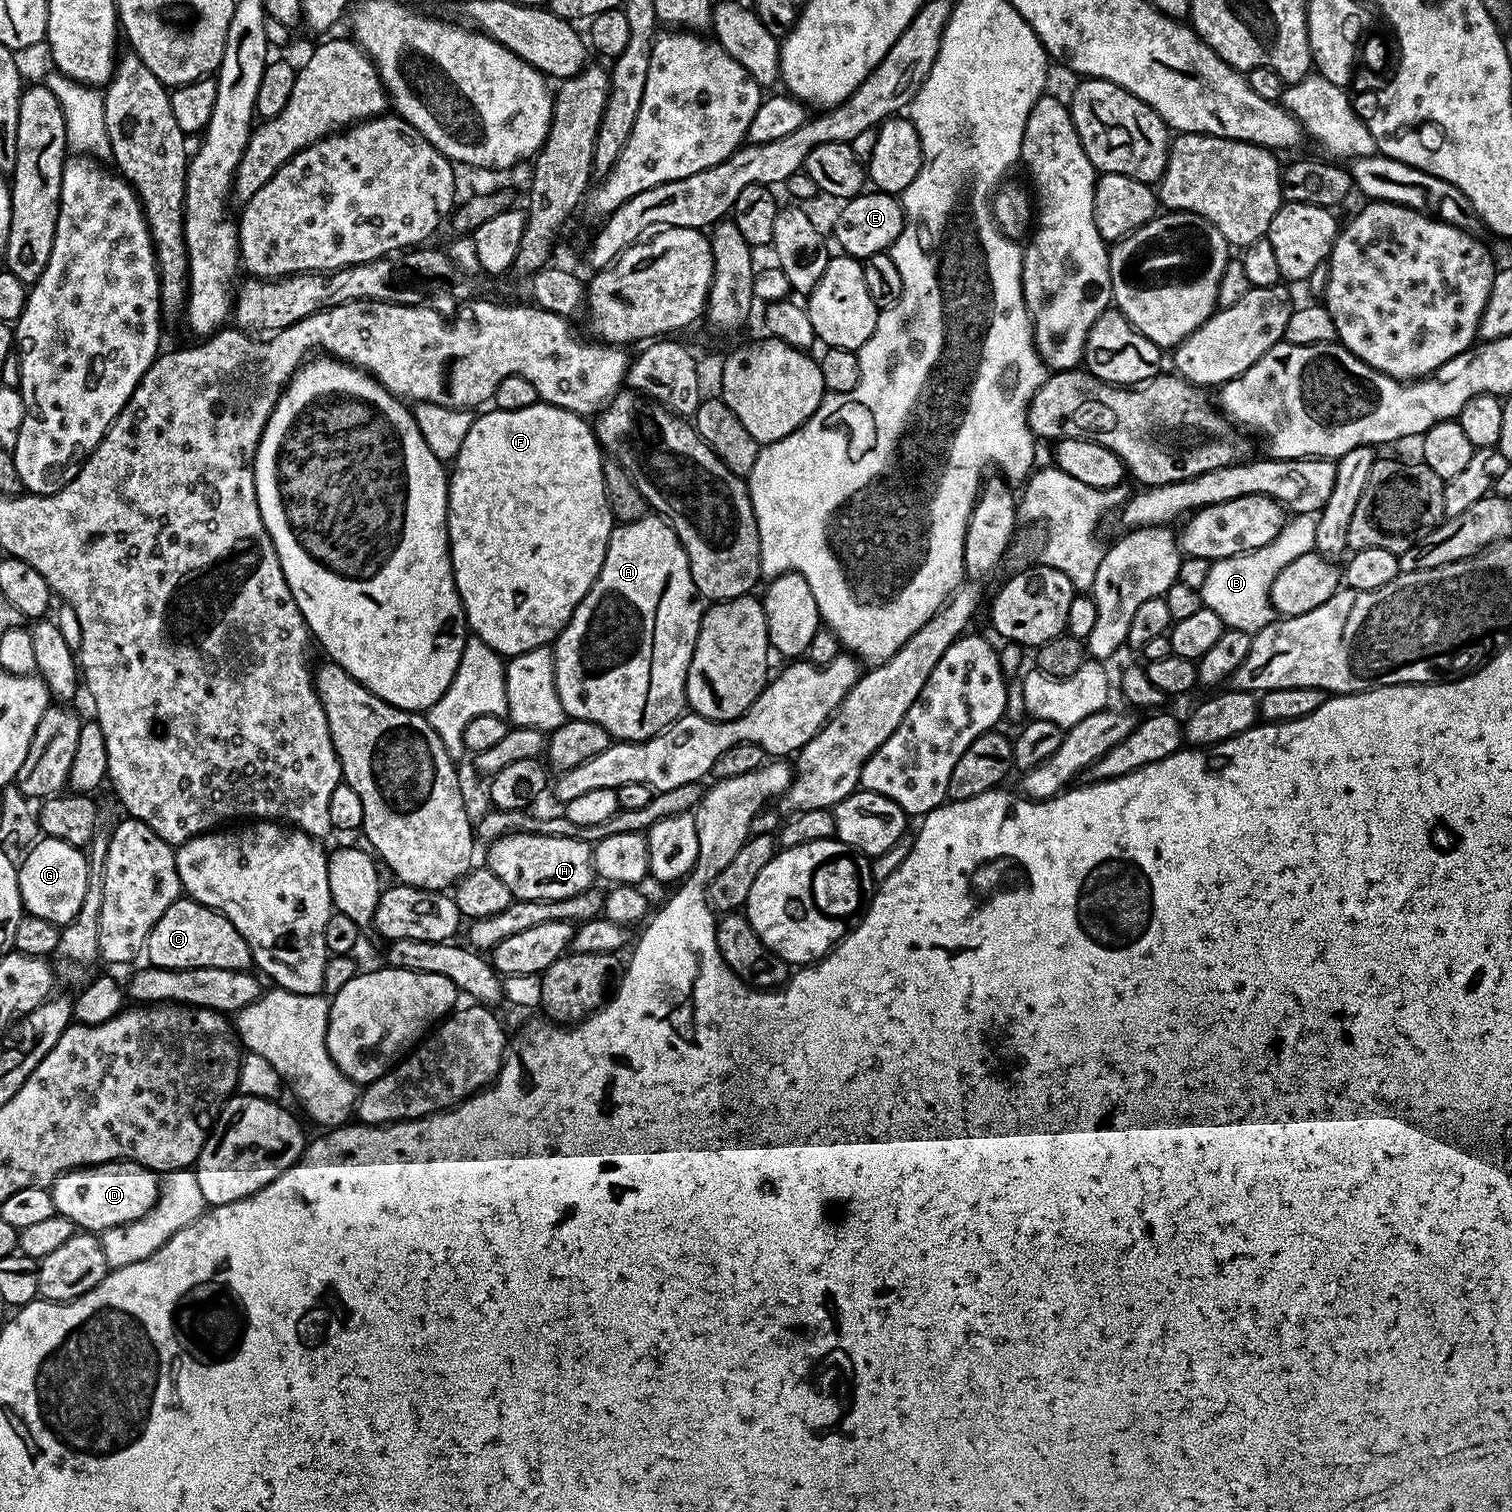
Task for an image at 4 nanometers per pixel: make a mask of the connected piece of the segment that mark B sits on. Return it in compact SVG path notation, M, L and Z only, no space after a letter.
M1311 512L1293 515L1285 523L1284 529L1274 538L1274 542L1266 542L1266 546L1256 548L1252 552L1243 552L1244 560L1235 556L1227 556L1210 563L1210 574L1206 574L1205 584L1200 588L1200 599L1203 607L1214 610L1225 628L1242 630L1253 634L1261 632L1272 623L1274 609L1271 602L1271 586L1274 578L1296 558L1313 551L1316 546L1317 517Z

